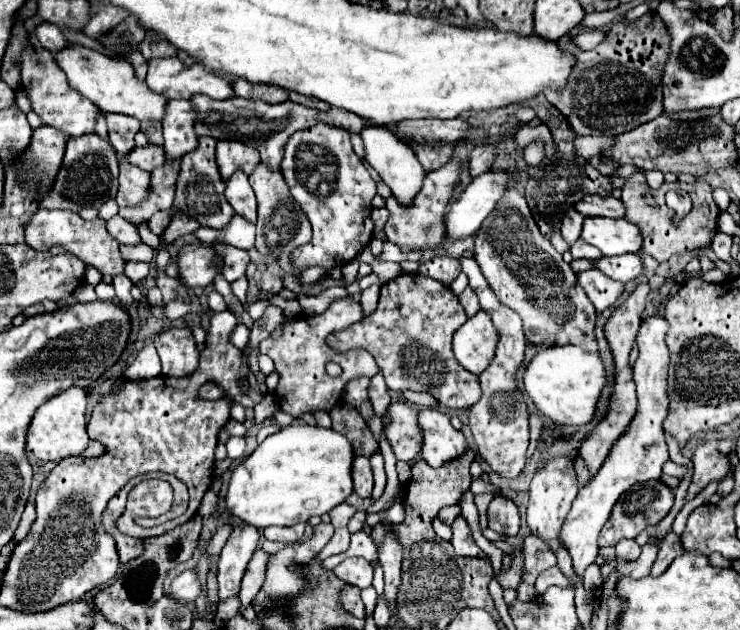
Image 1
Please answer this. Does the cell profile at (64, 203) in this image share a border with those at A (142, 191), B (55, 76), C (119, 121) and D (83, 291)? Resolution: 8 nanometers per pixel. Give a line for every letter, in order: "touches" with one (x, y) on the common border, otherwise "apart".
A: touches (118, 179)
B: touches (82, 135)
C: touches (113, 146)
D: apart

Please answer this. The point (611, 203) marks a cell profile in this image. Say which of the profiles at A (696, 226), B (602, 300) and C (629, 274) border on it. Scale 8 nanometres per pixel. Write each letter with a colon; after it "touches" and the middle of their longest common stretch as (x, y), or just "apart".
A: touches (623, 205)
B: apart
C: apart

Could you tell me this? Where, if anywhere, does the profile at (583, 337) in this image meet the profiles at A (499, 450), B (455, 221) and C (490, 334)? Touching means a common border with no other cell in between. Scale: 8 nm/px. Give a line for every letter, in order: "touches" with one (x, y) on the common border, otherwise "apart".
A: touches (499, 298)
B: touches (483, 220)
C: apart

